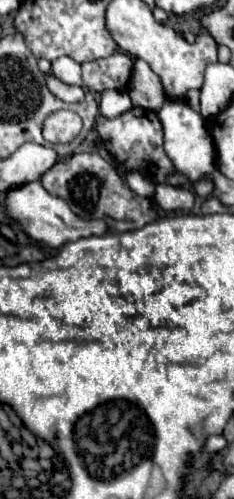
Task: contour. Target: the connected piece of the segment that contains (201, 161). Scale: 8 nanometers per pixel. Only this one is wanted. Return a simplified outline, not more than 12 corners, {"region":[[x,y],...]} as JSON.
{"region":[[186,101],[158,111],[164,149],[206,199],[214,145],[204,117]]}

